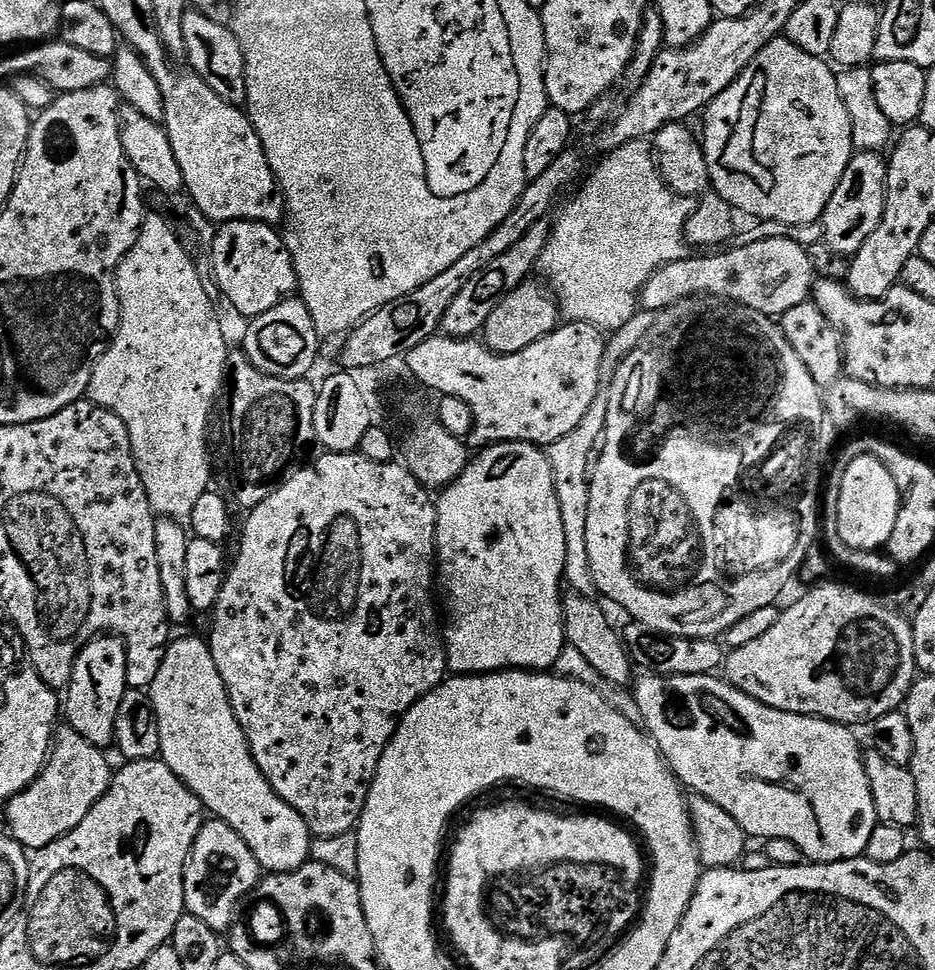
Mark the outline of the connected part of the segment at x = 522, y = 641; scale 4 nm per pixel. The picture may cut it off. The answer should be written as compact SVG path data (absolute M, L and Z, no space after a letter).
M502 440L481 448L469 459L465 469L452 484L439 493L436 500L436 562L438 588L444 591L442 600L442 639L448 655L448 672L452 674L483 674L505 670L547 672L555 669L558 658L566 646L564 639L564 606L562 581L566 566L566 530L562 526L562 510L556 493L554 474L550 470L547 451L543 447L526 442Z

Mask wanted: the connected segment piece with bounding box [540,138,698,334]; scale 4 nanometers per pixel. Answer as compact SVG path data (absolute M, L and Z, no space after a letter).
M647 139L632 140L628 144L616 148L613 152L607 153L603 157L604 161L593 170L592 173L583 177L584 185L580 188L580 193L565 206L560 212L560 217L555 217L552 232L548 236L547 242L544 243L544 252L540 255L540 264L542 272L544 268L543 279L546 281L547 287L550 289L559 309L561 317L565 321L575 322L578 324L589 324L595 328L599 328L605 334L611 334L618 331L622 326L626 326L626 322L630 322L630 318L638 310L640 303L640 291L646 286L646 282L656 273L662 266L666 266L675 260L683 260L686 256L686 241L684 238L684 227L686 222L691 218L692 213L696 211L698 204L693 197L683 196L674 190L670 190L660 176L660 168L656 165L656 154L653 145Z

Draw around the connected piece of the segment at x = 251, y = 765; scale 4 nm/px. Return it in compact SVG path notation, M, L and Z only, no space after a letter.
M180 636L177 640L175 637L175 639L169 643L167 650L164 651L164 657L162 658L160 669L158 670L158 678L154 678L150 695L152 695L153 709L151 708L151 711L154 713L154 731L160 736L160 746L158 749L159 759L164 760L166 766L170 766L170 770L174 770L174 774L178 774L178 778L181 782L203 802L205 809L207 809L215 819L230 825L242 838L242 842L246 842L246 846L250 846L250 854L254 854L254 858L260 863L261 869L268 874L293 872L301 868L302 865L309 863L314 839L312 831L306 826L302 814L298 814L298 810L294 810L294 806L290 806L272 789L270 782L264 777L262 770L254 762L252 751L248 748L246 734L242 730L242 726L238 722L238 718L234 714L234 710L228 701L226 686L222 682L222 674L218 674L218 666L214 666L214 654L212 653L209 641L207 639L199 640L196 636Z

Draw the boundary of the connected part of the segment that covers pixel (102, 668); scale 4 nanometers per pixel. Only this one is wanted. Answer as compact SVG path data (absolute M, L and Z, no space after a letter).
M105 634L91 640L78 654L72 667L72 677L62 700L62 712L67 727L78 730L86 742L108 750L116 739L118 710L125 707L124 692L128 687L128 651L118 636Z

